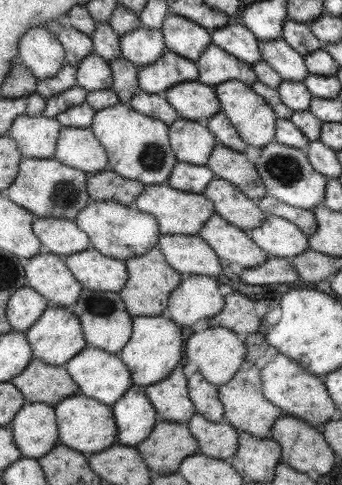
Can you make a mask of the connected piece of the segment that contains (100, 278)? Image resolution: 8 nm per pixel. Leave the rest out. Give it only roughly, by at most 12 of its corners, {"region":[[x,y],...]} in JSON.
{"region":[[92,248],[63,260],[82,287],[118,293],[123,260]]}

